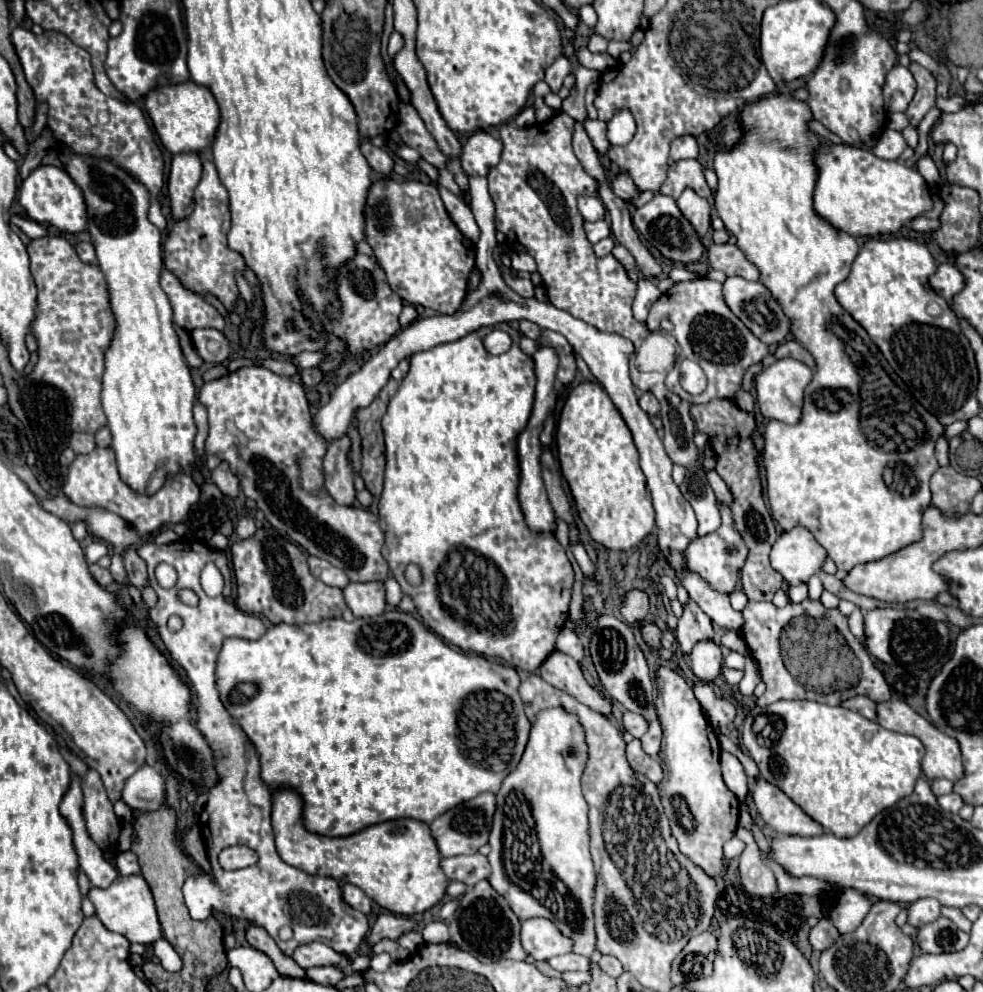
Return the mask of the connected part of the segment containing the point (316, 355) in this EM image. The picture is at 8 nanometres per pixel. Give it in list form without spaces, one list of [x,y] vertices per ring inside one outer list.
[[[301,352],[301,354],[297,356],[297,366],[299,366],[299,368],[313,368],[313,366],[317,366],[323,358],[325,358],[325,356],[323,356],[321,352]]]

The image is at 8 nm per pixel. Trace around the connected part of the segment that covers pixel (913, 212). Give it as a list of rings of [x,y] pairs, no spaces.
[[[825,142],[817,152],[819,180],[815,186],[815,210],[835,228],[851,236],[887,236],[913,218],[933,208],[925,178],[897,162],[881,160],[871,150]]]

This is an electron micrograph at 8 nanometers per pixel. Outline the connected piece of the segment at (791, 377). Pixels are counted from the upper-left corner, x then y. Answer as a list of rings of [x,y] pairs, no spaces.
[[[783,358],[765,368],[755,378],[757,388],[757,404],[761,414],[767,420],[781,420],[785,424],[797,424],[801,420],[801,408],[803,408],[803,390],[811,382],[813,372],[803,362],[797,362],[793,358]]]

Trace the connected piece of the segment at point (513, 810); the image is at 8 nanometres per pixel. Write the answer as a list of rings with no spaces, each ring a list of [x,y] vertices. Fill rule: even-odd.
[[[561,708],[539,710],[531,724],[527,748],[517,768],[503,780],[497,792],[497,808],[493,816],[493,828],[489,836],[491,852],[487,856],[491,864],[489,884],[501,894],[519,920],[527,918],[549,918],[559,930],[575,940],[573,952],[591,956],[596,949],[596,934],[593,928],[593,892],[596,874],[589,854],[589,822],[587,802],[581,794],[581,776],[587,762],[585,730],[577,722],[575,714]]]

